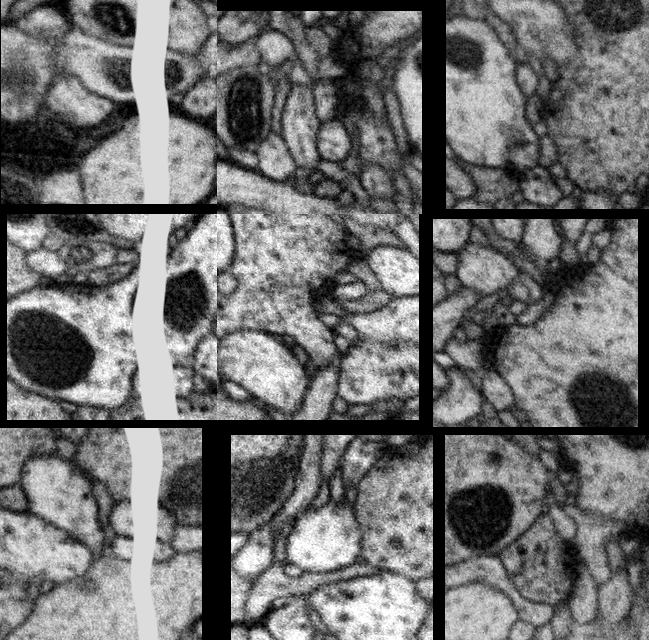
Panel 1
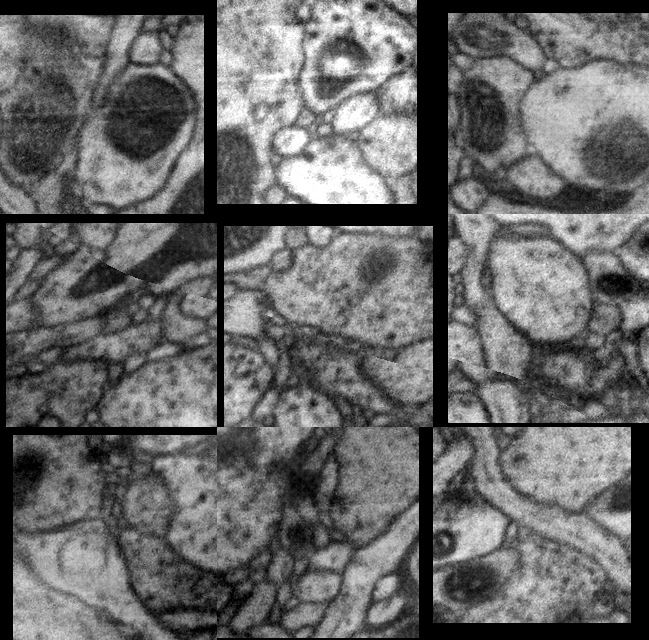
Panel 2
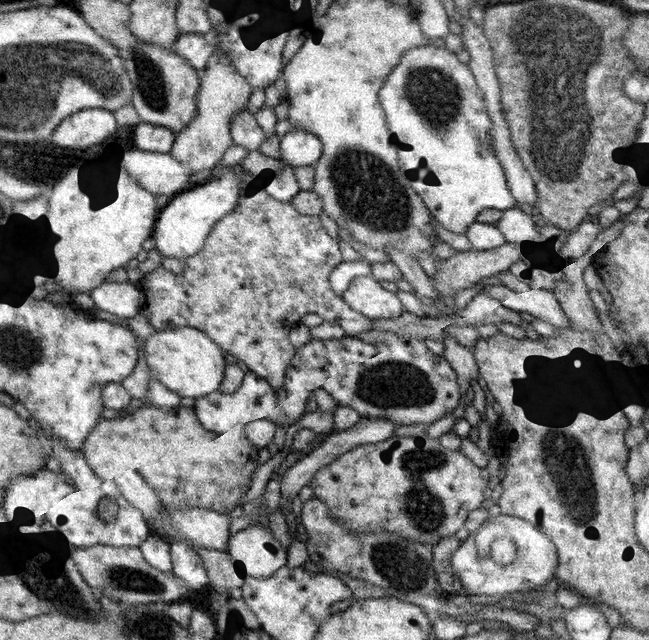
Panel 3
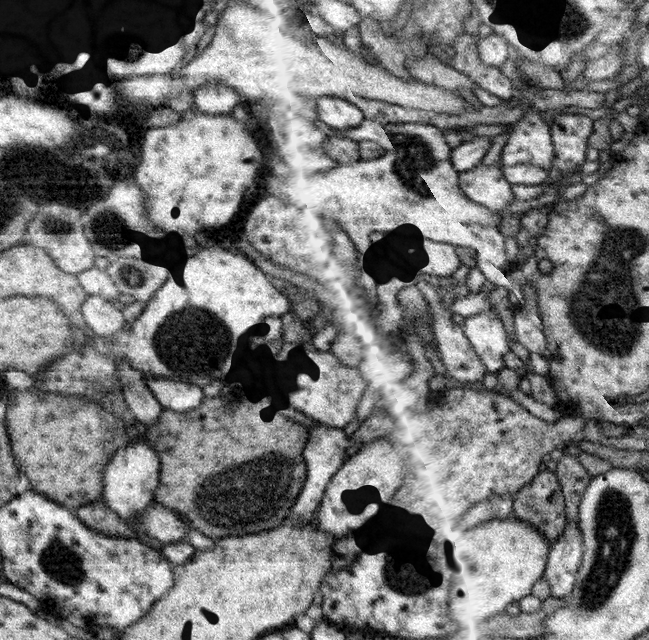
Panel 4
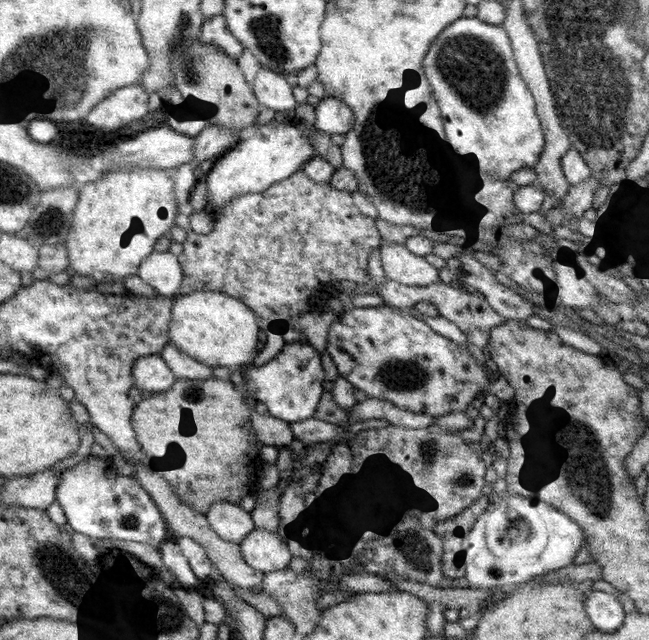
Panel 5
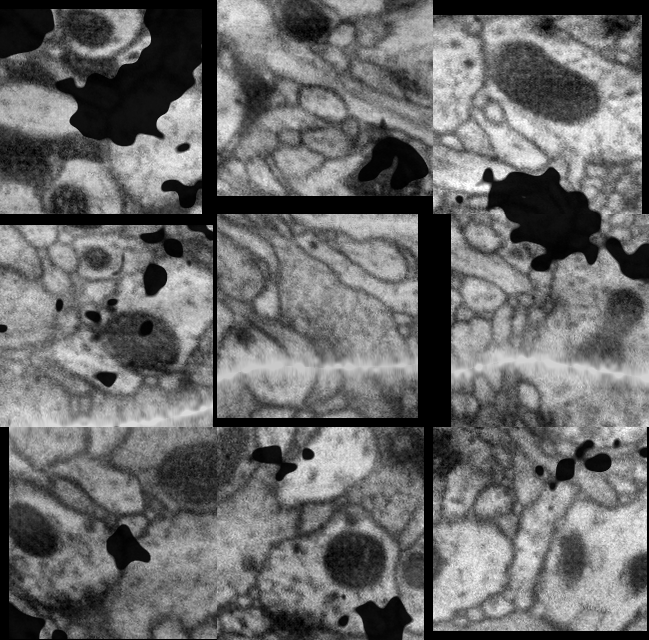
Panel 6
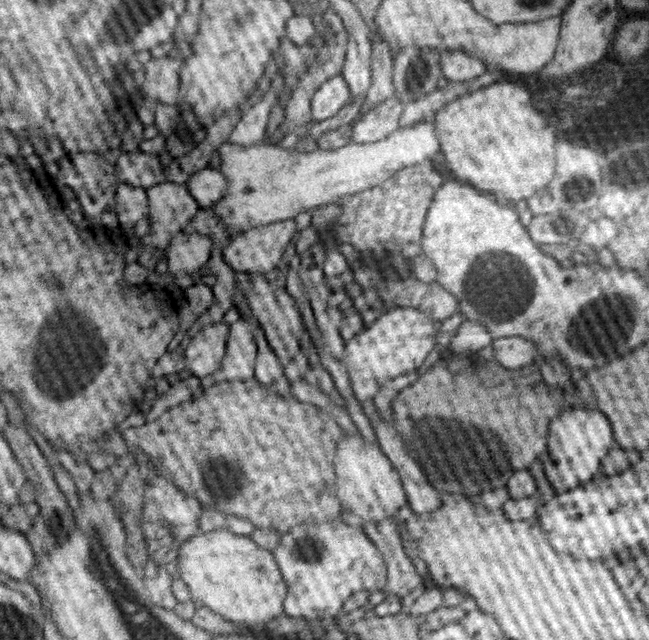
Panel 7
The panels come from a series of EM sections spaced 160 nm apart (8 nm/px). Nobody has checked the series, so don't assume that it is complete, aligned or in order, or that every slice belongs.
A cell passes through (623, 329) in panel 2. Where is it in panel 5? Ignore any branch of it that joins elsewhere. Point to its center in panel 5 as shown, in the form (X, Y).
(16, 252)

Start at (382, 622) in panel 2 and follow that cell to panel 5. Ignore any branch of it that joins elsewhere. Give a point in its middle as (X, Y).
(171, 554)

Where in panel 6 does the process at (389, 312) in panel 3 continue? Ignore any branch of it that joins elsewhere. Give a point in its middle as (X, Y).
(380, 259)

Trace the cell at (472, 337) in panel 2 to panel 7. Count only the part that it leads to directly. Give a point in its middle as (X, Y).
(398, 344)

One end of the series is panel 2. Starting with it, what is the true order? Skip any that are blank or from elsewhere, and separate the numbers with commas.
2, 5, 3, 1, 7, 4, 6

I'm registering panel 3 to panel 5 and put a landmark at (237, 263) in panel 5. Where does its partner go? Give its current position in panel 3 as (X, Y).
(199, 292)

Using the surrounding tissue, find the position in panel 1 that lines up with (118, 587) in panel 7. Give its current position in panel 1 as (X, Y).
(583, 623)

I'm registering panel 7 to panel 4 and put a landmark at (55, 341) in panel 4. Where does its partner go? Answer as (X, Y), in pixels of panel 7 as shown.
(639, 277)

